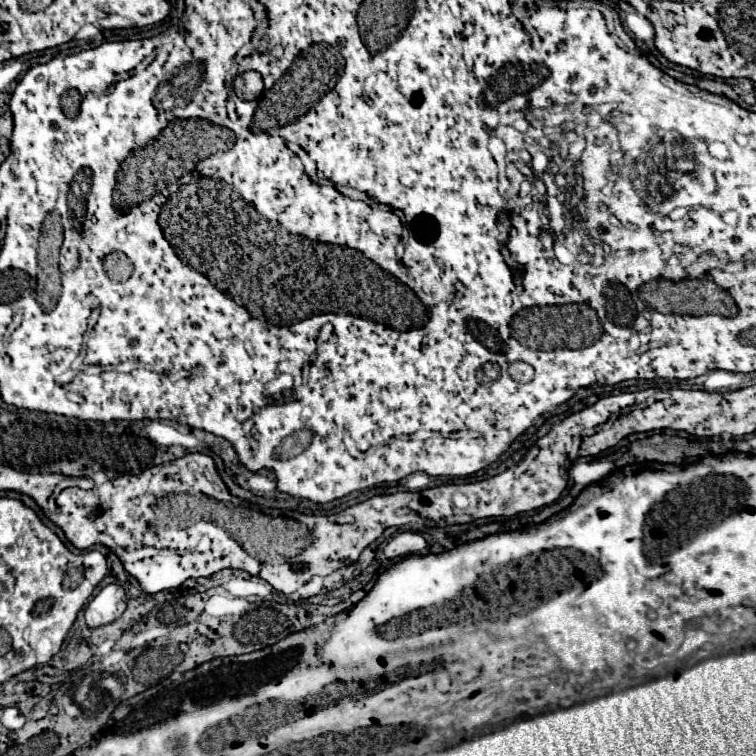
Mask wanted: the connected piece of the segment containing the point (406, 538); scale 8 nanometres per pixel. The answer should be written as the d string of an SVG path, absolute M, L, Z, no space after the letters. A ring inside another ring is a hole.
M402 532L386 544L384 554L386 558L404 558L410 554L418 554L424 548L426 548L426 540L418 532Z

